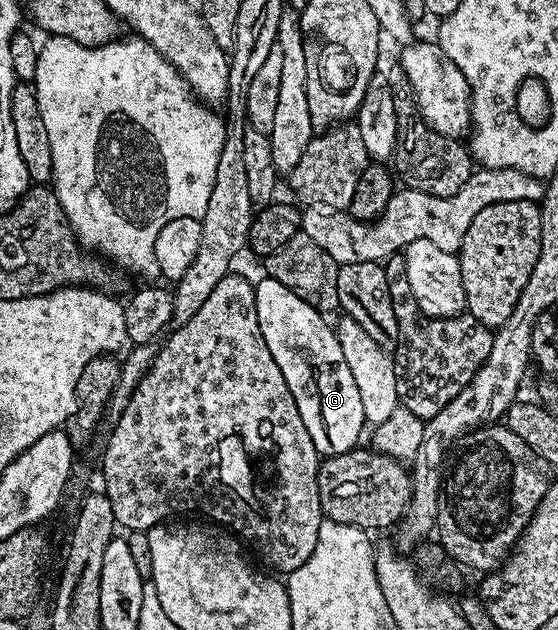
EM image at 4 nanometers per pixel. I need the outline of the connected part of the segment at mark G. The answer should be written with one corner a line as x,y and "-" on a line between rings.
261,277
255,286
257,324
263,333
263,341
267,341
267,349
271,349
275,365
279,365
283,381
287,381
287,389
291,389
291,397
295,397
299,417
303,417
311,441
315,441
318,456
328,457
354,450
358,446
361,427
366,426
363,400
359,398
359,385
355,385
347,361
343,361
343,349
336,330
325,324
320,315
322,312
310,300
296,295
287,289
287,285

